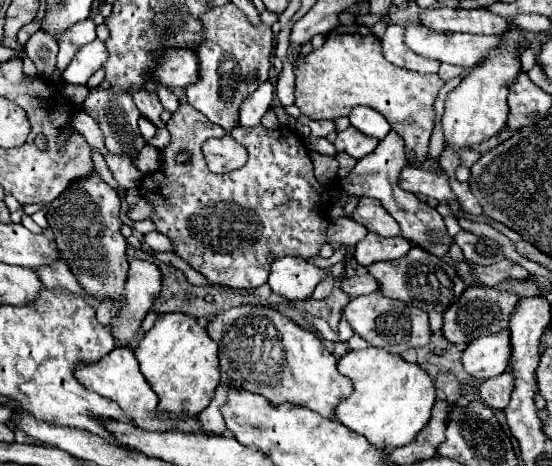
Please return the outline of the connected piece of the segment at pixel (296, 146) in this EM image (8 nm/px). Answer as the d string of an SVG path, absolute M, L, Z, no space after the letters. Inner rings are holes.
M182 104L172 114L166 128L170 132L170 144L160 150L162 164L154 174L146 174L142 178L138 192L152 206L150 220L156 224L156 232L170 238L174 252L184 258L196 272L200 272L210 284L230 286L238 290L254 290L266 284L274 258L298 256L308 260L318 256L320 246L326 242L328 230L328 220L322 216L326 186L314 178L314 172L310 174L310 152L296 130L288 126L268 130L262 124L252 128L234 126L232 138L246 146L248 162L240 170L228 174L212 174L206 168L206 160L200 148L204 140L208 140L210 136L224 136L226 130L208 122L190 104ZM182 150L190 152L192 160L188 164L174 162L176 154Z

